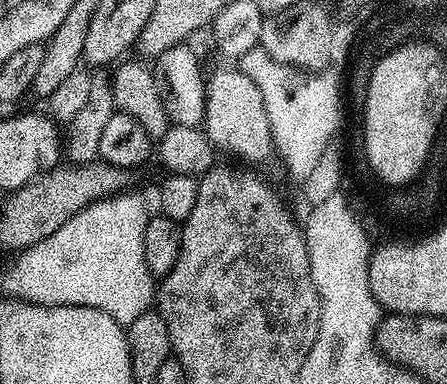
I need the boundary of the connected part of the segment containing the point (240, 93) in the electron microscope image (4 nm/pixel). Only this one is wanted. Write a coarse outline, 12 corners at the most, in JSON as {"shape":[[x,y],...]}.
{"shape":[[239,69],[206,79],[202,130],[248,165],[273,158],[258,85]]}

